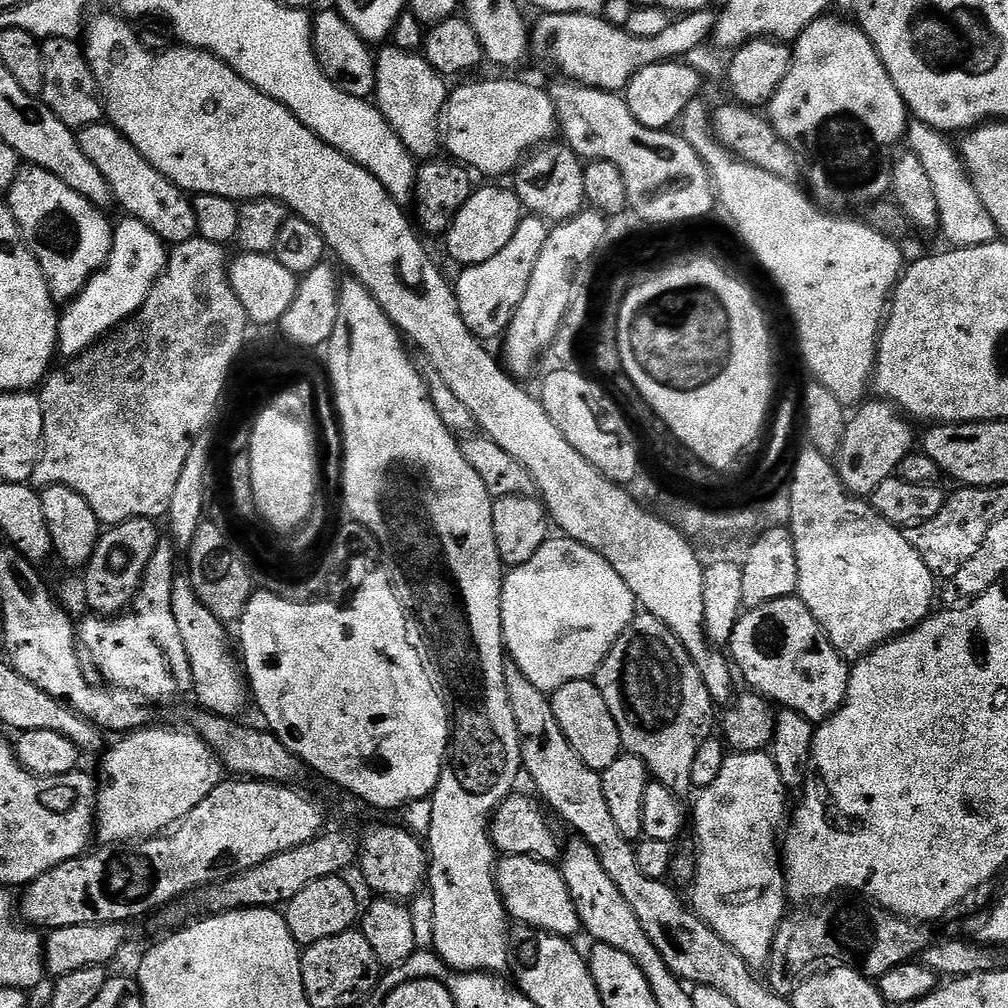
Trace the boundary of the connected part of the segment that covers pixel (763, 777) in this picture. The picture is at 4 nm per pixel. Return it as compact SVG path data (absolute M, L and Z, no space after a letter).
M767 751L732 752L722 765L718 779L711 786L699 789L697 796L700 797L692 808L696 852L690 906L695 915L752 969L760 970L771 959L777 930L788 910L787 877L782 863L782 829L790 816L789 789L785 788L782 774L778 774L778 766Z

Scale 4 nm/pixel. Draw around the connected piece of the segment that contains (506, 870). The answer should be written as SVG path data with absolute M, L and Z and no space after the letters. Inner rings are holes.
M501 855L496 865L496 885L504 908L513 921L521 920L529 924L529 929L565 938L575 937L575 932L581 931L578 910L555 863L536 860L532 856Z

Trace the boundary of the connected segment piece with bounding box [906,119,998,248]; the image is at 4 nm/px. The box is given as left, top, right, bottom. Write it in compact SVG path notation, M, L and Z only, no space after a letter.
M913 119L908 125L907 147L916 155L918 162L922 162L922 167L930 178L938 201L939 231L944 232L952 248L973 248L983 244L995 244L998 240L998 233L994 218L990 218L990 210L982 206L972 181L965 173L964 161L960 159L959 151L948 140L951 139L945 133L926 126L926 122L921 120Z

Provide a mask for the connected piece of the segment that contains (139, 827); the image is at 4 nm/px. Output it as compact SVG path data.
M149 726L139 729L131 734L125 735L116 745L109 747L103 753L104 759L104 780L102 776L102 783L98 788L97 808L96 808L96 826L94 829L95 835L100 835L99 843L107 846L109 844L126 844L129 842L139 842L154 836L167 833L169 829L180 823L181 820L186 818L186 814L190 814L190 810L194 810L194 806L198 806L202 802L202 798L206 798L206 794L210 794L210 790L214 790L216 785L221 783L222 765L212 748L206 741L200 737L195 731L192 732L179 732L176 728L155 728Z

